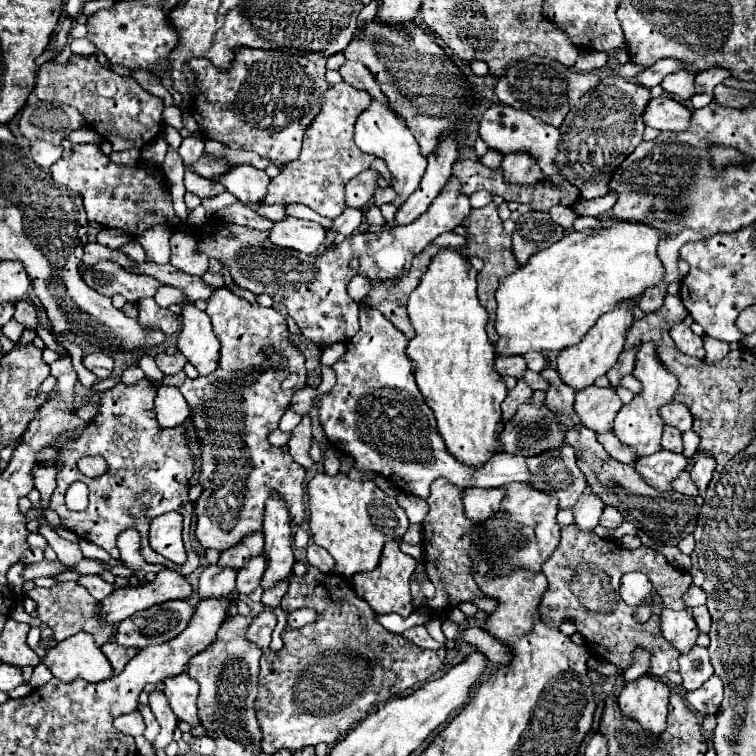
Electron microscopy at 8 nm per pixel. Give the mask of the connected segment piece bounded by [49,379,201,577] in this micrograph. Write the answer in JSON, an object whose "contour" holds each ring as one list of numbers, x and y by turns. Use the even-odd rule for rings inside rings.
{"contour":[[141,379,137,385,127,387,125,383,117,383,113,389,101,393,97,417,89,423,83,435,65,445,59,455,57,463,61,465,57,475,57,489,51,495,49,509,53,509,61,517,61,525,81,539,87,539,99,547,103,547,113,559,119,559,119,549,115,545,117,535,127,527,137,527,141,533,141,555,147,563,161,563,179,575,189,575,199,567,201,555,191,547,189,539,189,525,193,515,193,503,187,497,189,479,193,475,193,457,187,447,185,429,161,429,155,419,155,389,149,379],[81,457,103,457,107,461,107,471,99,477,85,477,77,469,77,461],[73,481,83,481,89,487,89,505,85,511,69,511,65,507,63,495],[167,511,183,511,185,517,185,551,187,561,183,565,171,563,163,555,151,549,149,545,149,523,157,515]]}

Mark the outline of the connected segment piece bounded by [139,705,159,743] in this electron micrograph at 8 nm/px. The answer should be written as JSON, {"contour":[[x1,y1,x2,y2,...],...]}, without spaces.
{"contour":[[139,705,139,713,143,715,143,719,145,719,145,725,147,725,147,729,145,729,145,739,149,741,149,743,153,743,155,741,155,737,157,737,157,733,159,733,159,723,157,723,157,719,155,719,155,715,153,715,153,711,147,707,147,705]]}

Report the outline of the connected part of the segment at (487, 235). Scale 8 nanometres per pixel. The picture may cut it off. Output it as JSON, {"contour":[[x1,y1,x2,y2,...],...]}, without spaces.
{"contour":[[491,201,489,205,481,207,481,209,471,209,471,215,465,219,463,223,469,231,469,239,467,239,467,249,461,251,465,253,467,257,471,255,477,255,483,259,485,267,479,271,477,275,477,293,479,293,479,301,481,305,487,309,489,313,489,321,487,321,487,335,491,339,491,343,497,341,497,331,495,331,495,309,497,309,497,303,495,303,495,291,499,287,499,279,503,277,509,277,513,271,517,271,521,265,517,263,517,259,513,259,513,249,511,249,511,237,503,231,503,221,499,219,499,213,497,213,497,205]]}

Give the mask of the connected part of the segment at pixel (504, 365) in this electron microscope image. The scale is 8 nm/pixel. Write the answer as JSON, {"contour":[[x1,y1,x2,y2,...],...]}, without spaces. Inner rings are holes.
{"contour":[[495,355,495,371,497,373,501,373,501,375,511,375,511,377,521,377,523,375,523,371,527,369,525,367,525,361,523,361,523,357,499,357,499,355]]}

